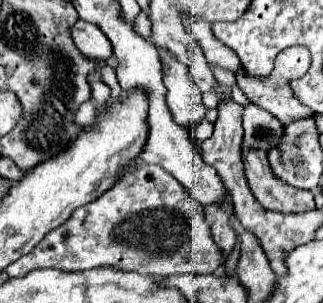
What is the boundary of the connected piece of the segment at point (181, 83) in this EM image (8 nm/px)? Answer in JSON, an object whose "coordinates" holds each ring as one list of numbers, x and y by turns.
{"coordinates":[[160,50,160,58,164,64,164,86,168,88,168,108,174,116,174,122,186,130,192,130,206,114,206,106,202,104,202,92,190,80,186,66,170,56,168,50]]}

